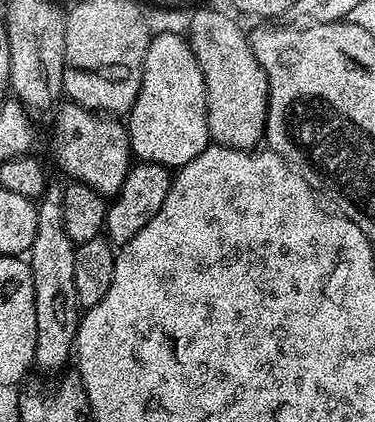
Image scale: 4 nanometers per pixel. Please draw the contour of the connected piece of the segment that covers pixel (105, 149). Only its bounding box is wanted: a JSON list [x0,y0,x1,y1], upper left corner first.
[56,101,131,197]

